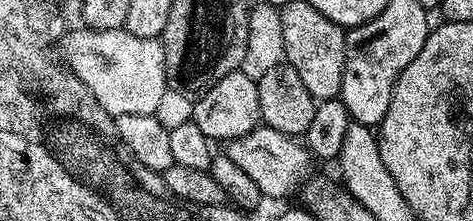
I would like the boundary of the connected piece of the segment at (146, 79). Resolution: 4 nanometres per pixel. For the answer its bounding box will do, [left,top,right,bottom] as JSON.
[61,27,169,117]

